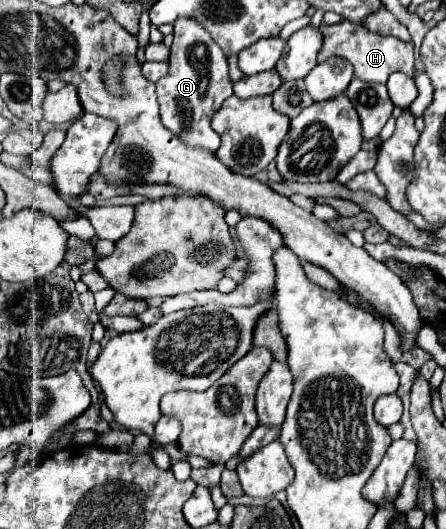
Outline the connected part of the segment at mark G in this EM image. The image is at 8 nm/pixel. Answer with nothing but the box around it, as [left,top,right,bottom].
[155,17,233,151]

